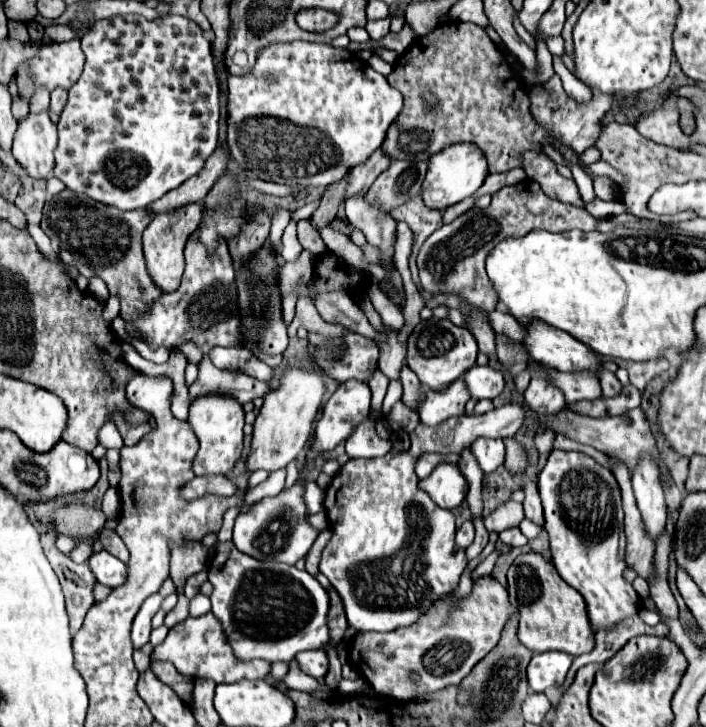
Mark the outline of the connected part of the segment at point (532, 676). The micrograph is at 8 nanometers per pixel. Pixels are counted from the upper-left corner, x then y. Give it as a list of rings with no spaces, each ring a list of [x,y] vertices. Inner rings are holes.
[[[567,653],[533,655],[533,659],[527,667],[531,691],[543,693],[547,687],[561,687],[567,671],[571,667],[571,661],[573,661],[573,657]]]

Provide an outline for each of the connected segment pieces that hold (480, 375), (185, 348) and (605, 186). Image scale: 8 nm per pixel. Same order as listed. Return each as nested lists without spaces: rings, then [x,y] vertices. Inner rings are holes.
[[[491,365],[471,367],[471,371],[467,371],[463,375],[463,381],[467,385],[471,399],[477,399],[477,401],[495,399],[505,387],[505,379],[503,379],[501,371],[493,369]]]
[[[185,343],[180,347],[180,350],[189,362],[198,364],[202,359],[202,352],[199,351],[194,343]]]
[[[595,177],[593,179],[593,187],[595,187],[595,195],[599,199],[615,199],[615,183],[609,177]]]

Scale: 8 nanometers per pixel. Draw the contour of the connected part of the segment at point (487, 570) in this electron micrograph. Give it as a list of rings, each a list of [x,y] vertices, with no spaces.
[[[495,550],[482,563],[480,563],[472,571],[473,582],[475,583],[479,578],[483,576],[491,575],[498,558],[499,558],[499,554]]]

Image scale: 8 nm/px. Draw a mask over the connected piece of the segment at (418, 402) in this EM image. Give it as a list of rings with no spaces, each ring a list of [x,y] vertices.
[[[403,365],[401,369],[401,383],[403,383],[403,389],[405,389],[405,395],[403,395],[403,403],[413,409],[413,411],[419,411],[419,407],[423,405],[423,399],[425,399],[425,393],[423,393],[423,385],[419,383],[419,379],[407,369],[407,365]]]

